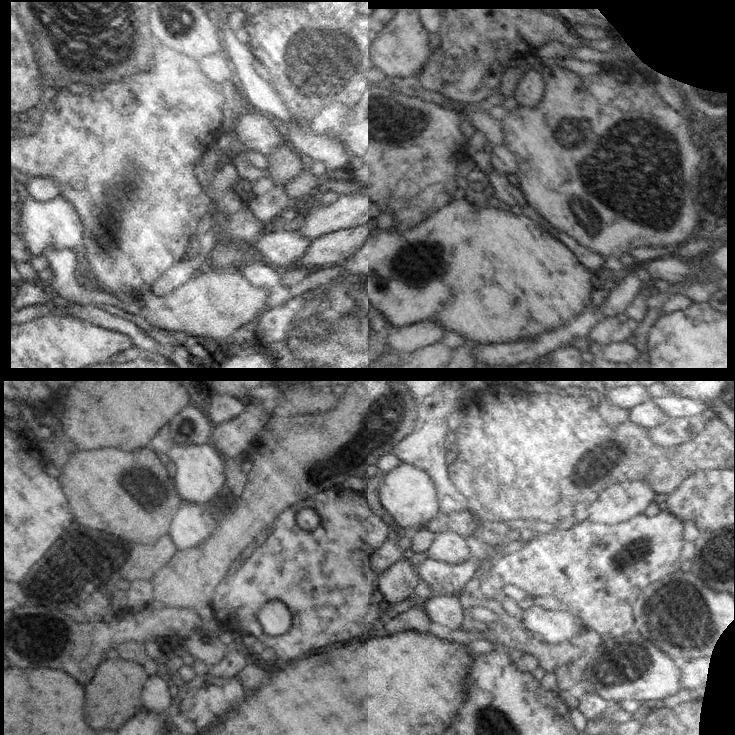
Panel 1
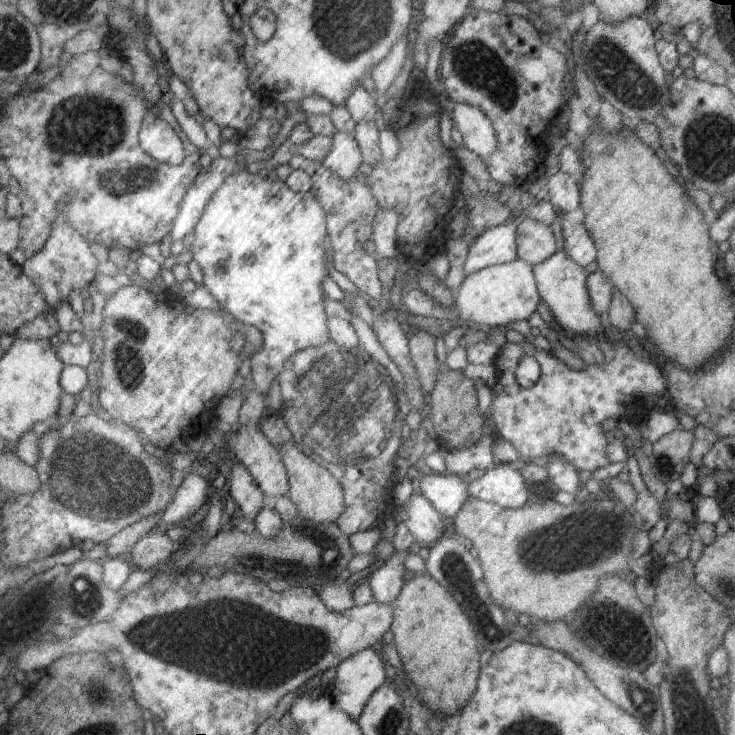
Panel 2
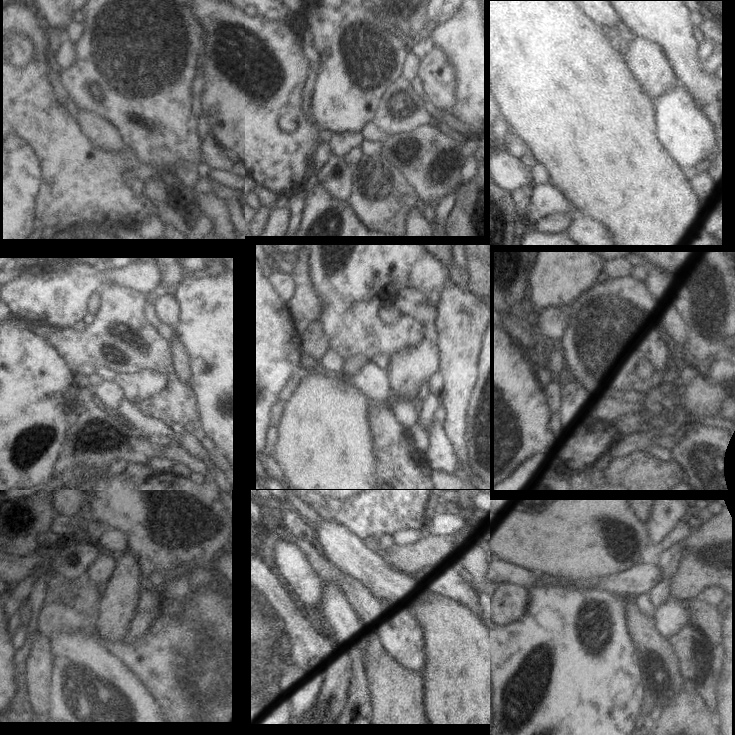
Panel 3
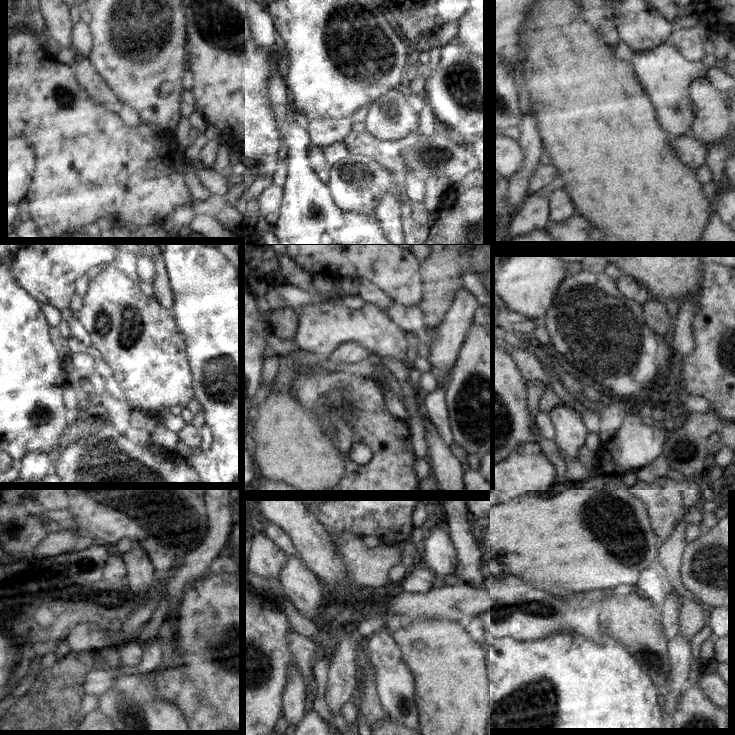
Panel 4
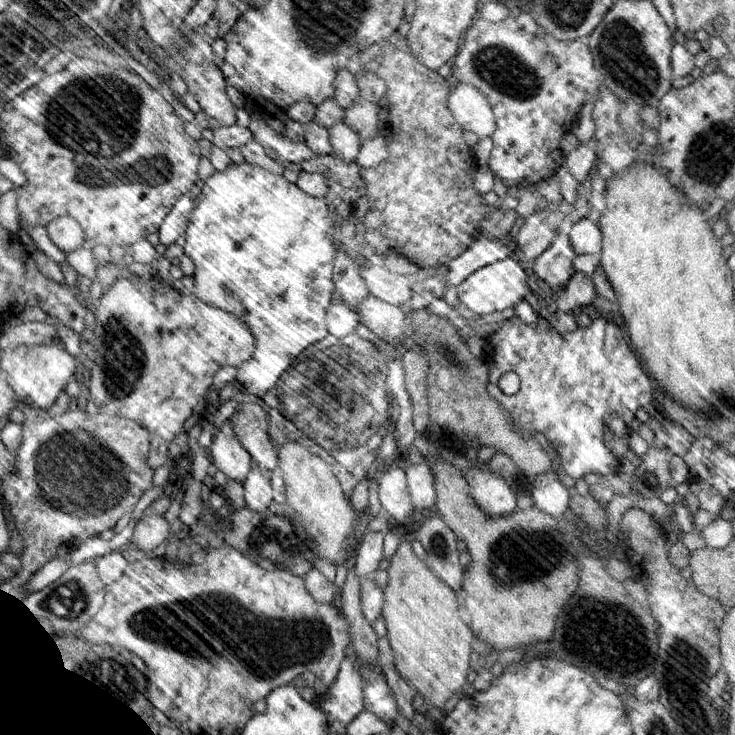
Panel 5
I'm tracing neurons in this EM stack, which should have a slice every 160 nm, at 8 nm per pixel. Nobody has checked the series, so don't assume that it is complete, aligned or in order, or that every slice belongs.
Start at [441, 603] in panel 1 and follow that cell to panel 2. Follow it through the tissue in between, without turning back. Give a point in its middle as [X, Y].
[578, 243]

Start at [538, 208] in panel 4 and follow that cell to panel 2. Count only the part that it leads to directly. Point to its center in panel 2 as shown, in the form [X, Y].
[498, 245]

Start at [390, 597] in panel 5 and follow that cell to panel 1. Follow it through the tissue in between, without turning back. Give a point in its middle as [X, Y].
[123, 413]

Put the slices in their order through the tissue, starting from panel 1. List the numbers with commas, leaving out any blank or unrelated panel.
1, 5, 2, 4, 3

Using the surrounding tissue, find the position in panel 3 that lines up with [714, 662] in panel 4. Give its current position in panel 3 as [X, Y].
[694, 646]

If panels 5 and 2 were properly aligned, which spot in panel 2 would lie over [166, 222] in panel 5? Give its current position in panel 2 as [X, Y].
[167, 228]

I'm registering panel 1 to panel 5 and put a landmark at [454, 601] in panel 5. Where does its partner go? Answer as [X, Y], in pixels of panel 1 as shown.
[131, 443]

